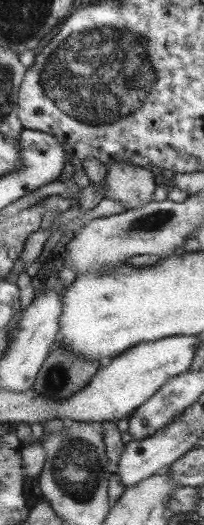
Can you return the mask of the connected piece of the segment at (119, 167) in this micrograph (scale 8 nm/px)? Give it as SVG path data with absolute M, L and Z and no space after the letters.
M111 161L106 166L107 197L120 202L125 211L137 209L151 201L153 191L156 190L153 178L149 168L127 161Z

